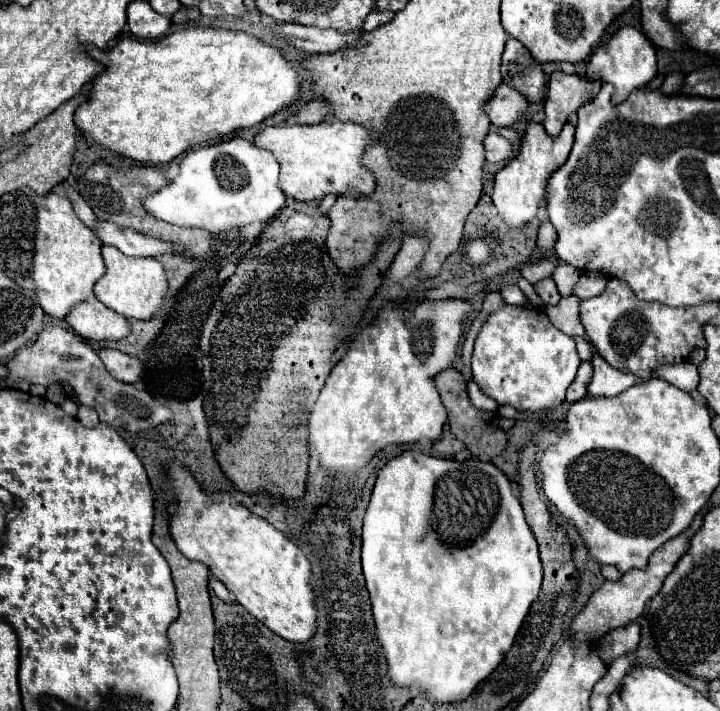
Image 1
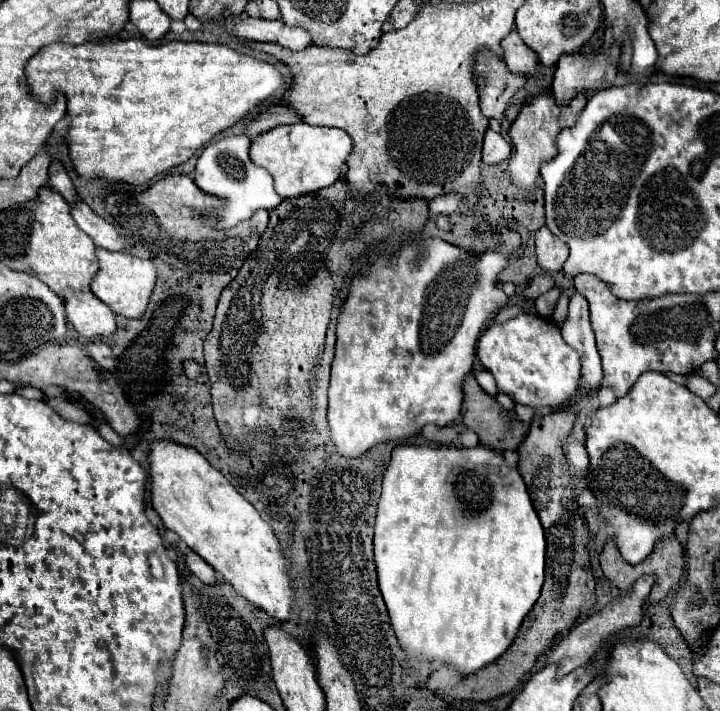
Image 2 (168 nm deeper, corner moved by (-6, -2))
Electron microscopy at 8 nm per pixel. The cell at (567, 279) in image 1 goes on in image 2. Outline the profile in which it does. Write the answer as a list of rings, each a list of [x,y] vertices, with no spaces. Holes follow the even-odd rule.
[[[563,294],[559,298],[559,302],[557,302],[555,312],[553,312],[553,322],[557,322],[557,324],[563,324],[565,322],[565,318],[567,318],[567,304],[569,304],[569,296]]]

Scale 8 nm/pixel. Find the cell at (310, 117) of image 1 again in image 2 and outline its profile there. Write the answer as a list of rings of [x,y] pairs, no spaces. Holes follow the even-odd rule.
[[[279,104],[279,106],[271,106],[267,110],[263,110],[257,120],[253,120],[247,128],[247,134],[249,136],[259,136],[261,132],[265,130],[271,130],[271,128],[277,128],[277,126],[283,126],[283,124],[293,124],[293,122],[301,122],[303,118],[289,106],[285,104]]]

